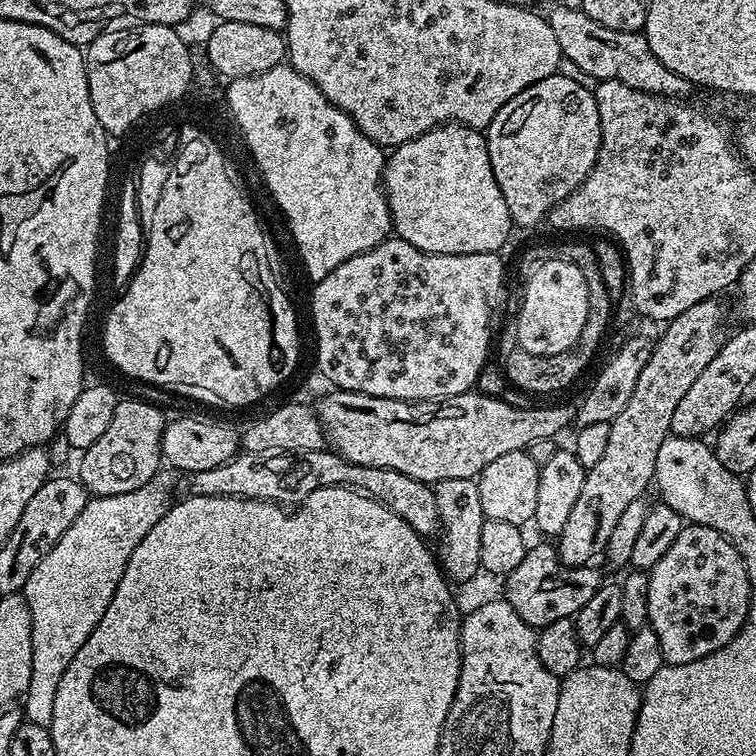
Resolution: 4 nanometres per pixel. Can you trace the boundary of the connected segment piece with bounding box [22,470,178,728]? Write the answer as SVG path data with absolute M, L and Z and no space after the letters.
M161 470L138 490L130 490L126 494L113 496L92 496L88 504L70 522L70 530L58 538L58 542L48 551L46 558L34 566L34 574L23 586L22 594L30 606L30 622L32 623L32 641L34 642L34 662L30 666L30 686L22 697L23 719L34 726L51 728L54 718L54 697L58 695L58 686L62 683L62 674L74 662L74 654L82 650L82 642L94 634L94 626L102 622L102 614L106 614L106 606L110 606L110 598L114 598L114 590L118 590L118 582L126 570L126 562L130 562L130 554L162 522L162 518L172 509L176 492L177 473L172 470Z

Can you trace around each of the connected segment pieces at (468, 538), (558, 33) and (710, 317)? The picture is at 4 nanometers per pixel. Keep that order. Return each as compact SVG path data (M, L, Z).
M450 478L441 480L435 485L436 501L438 502L438 514L440 515L440 552L438 548L438 563L447 579L455 580L472 580L476 572L481 571L480 555L478 554L478 542L482 538L482 522L486 519L482 510L482 498L478 498L478 486L475 479L467 480L466 478Z
M556 4L546 12L549 26L554 30L554 38L558 38L560 55L563 59L574 62L581 70L586 70L597 82L602 80L617 80L634 90L652 92L656 96L671 96L673 98L687 97L688 91L693 91L693 84L682 74L674 74L670 66L662 66L650 50L650 42L640 32L626 30L610 30L610 26L598 26L594 18L590 18L579 7L568 4Z
M709 298L682 310L678 318L663 325L664 333L657 344L651 345L650 362L642 366L638 382L634 382L634 394L630 402L622 406L622 414L610 424L610 438L602 459L587 469L582 490L571 507L570 518L558 535L556 553L567 568L582 568L593 563L595 556L605 555L610 533L618 518L626 511L630 502L641 499L650 488L656 474L658 450L671 431L670 418L678 402L682 402L686 390L694 386L698 374L714 362L718 350L730 335L730 328L724 325L724 308L721 301Z

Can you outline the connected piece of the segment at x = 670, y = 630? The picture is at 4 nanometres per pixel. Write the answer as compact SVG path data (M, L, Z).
M688 524L687 526L681 527L678 538L674 538L670 550L666 550L666 554L662 554L662 558L658 558L658 562L648 572L648 624L654 630L654 634L658 634L658 646L662 646L664 663L685 664L686 662L703 660L704 656L711 652L720 652L722 646L726 646L740 633L740 627L743 626L748 617L748 607L750 606L751 597L750 578L748 577L748 571L746 570L744 559L741 558L739 550L718 530L714 530L710 526Z

